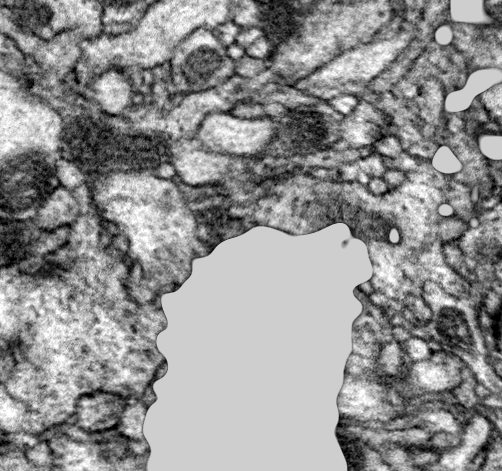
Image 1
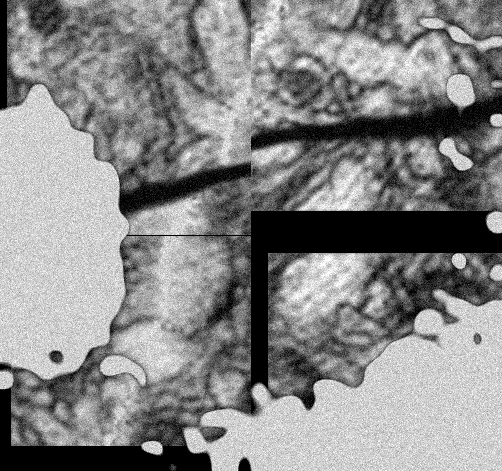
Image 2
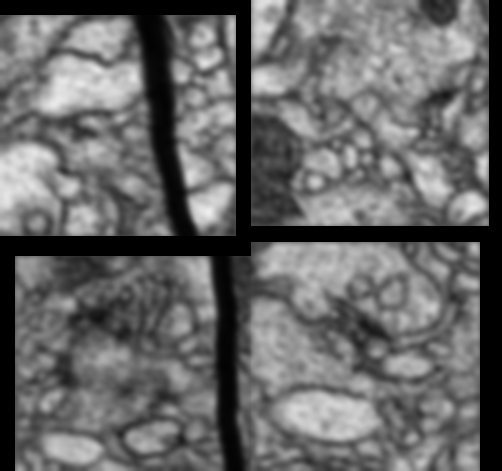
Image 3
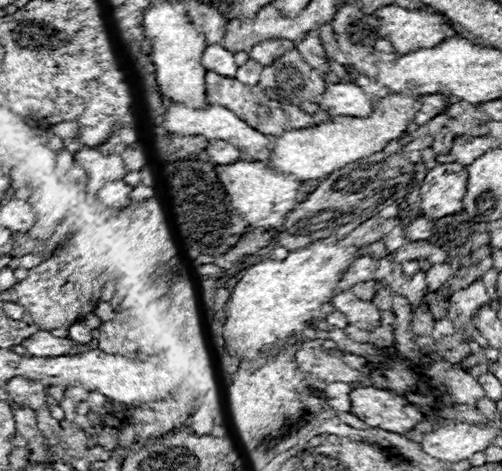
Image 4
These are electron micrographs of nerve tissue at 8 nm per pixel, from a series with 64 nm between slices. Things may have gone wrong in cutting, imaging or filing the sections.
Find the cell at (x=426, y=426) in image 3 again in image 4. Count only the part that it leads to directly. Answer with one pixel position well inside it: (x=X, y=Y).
(x=49, y=426)

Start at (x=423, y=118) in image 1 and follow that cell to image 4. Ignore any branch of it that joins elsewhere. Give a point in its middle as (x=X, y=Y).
(x=103, y=170)

